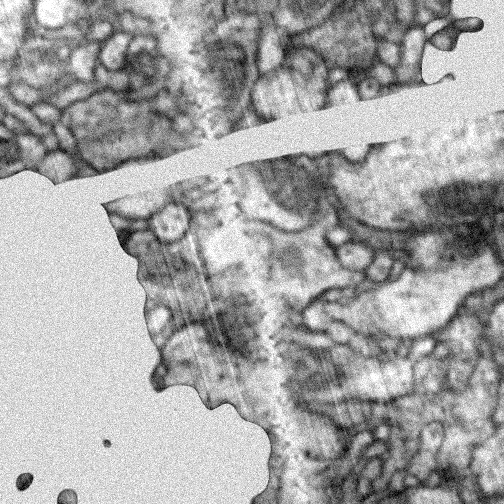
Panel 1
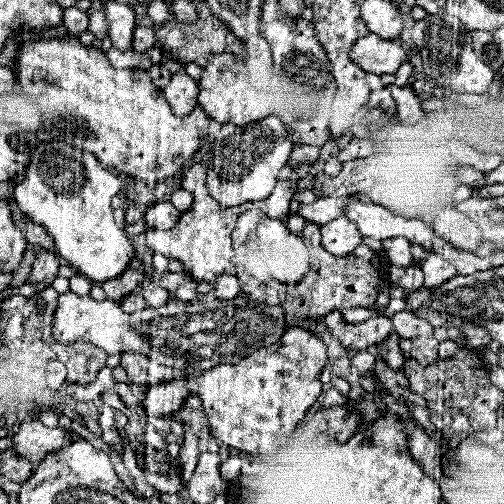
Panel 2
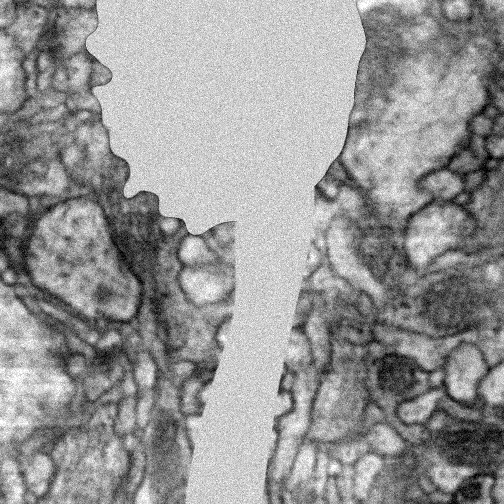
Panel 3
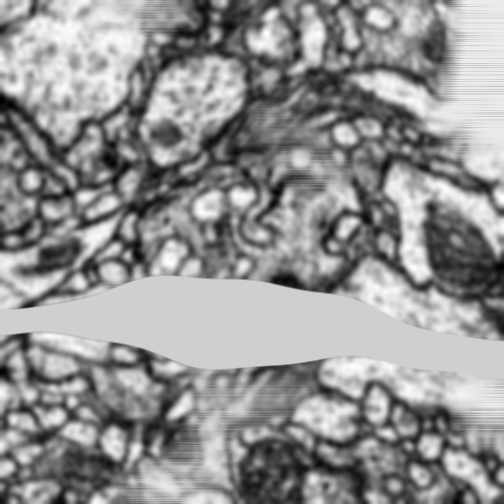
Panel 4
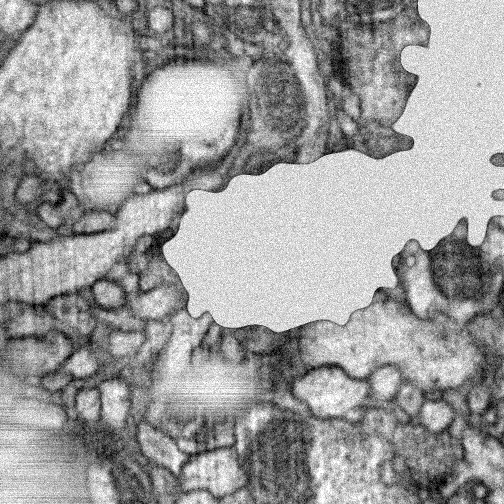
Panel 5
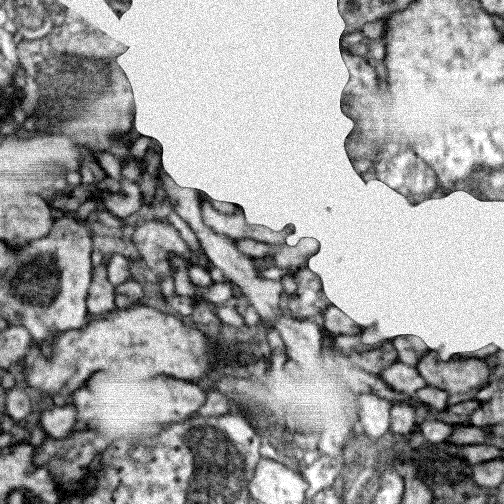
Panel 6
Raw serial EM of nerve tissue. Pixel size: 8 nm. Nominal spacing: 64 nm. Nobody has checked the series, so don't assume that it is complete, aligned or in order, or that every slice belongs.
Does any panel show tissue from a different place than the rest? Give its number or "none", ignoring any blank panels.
none

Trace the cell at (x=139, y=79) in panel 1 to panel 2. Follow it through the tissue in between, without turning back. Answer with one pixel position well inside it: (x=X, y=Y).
(x=372, y=120)

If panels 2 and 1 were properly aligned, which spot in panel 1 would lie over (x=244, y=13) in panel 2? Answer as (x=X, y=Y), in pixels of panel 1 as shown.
(x=296, y=6)

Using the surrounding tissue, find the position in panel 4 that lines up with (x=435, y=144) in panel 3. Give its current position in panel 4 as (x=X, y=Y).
(x=408, y=382)

